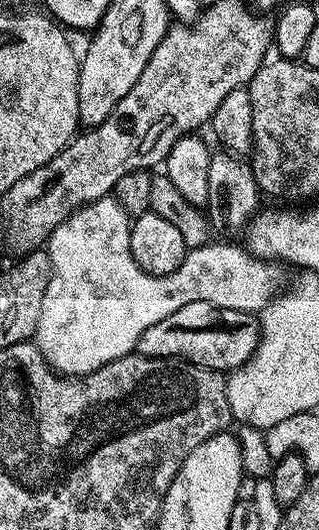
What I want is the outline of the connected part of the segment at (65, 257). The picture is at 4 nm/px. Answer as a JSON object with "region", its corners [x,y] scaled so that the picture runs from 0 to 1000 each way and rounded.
{"region":[[[348,368],[251,391],[213,413],[201,413],[176,436],[163,436],[150,457],[163,521],[150,549],[138,549],[138,572],[125,579],[113,649],[138,677],[185,708],[260,711],[270,704],[423,664],[439,632],[451,632],[476,609],[502,609],[502,602],[539,594],[539,587],[564,587],[564,579],[589,572],[636,568],[693,583],[806,592],[887,543],[887,502],[799,485],[755,460],[649,458],[624,470],[592,472],[577,496],[549,515],[520,515],[511,523],[458,515],[414,481],[411,423],[411,404],[373,383],[367,370]]]}

